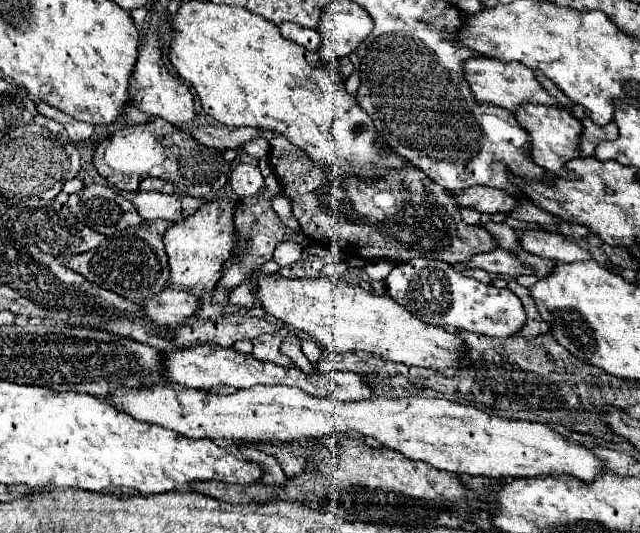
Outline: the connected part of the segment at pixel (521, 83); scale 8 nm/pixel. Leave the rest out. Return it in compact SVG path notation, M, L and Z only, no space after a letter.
M471 57L471 59L465 59L463 63L463 75L465 75L465 81L471 85L475 99L483 103L493 103L509 111L515 111L521 103L555 105L555 99L547 95L543 85L535 79L533 71L521 63L501 63L487 57Z

